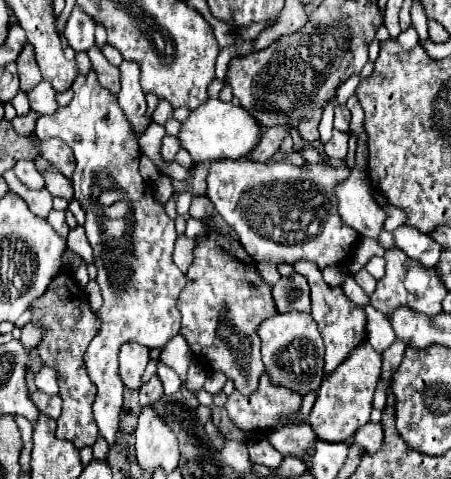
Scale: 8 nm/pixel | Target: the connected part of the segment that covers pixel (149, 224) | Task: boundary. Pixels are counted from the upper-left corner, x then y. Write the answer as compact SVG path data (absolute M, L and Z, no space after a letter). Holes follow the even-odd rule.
M94 71L86 77L76 77L72 91L74 97L66 107L58 109L54 115L42 115L38 119L36 137L58 137L74 151L76 167L72 173L72 185L76 199L86 211L86 239L94 249L94 265L98 269L96 281L104 297L104 305L98 311L102 327L86 351L86 369L98 387L94 419L100 435L108 441L108 445L114 445L124 393L124 383L118 381L118 349L126 341L140 341L148 349L164 347L174 335L180 333L176 301L186 277L172 261L174 241L178 237L174 221L164 213L164 205L154 199L152 185L138 173L140 147L132 135L130 123L118 107L116 95L100 87ZM104 177L112 177L114 189L124 193L132 213L130 227L112 241L104 239L102 215L98 211L98 195L104 191Z

